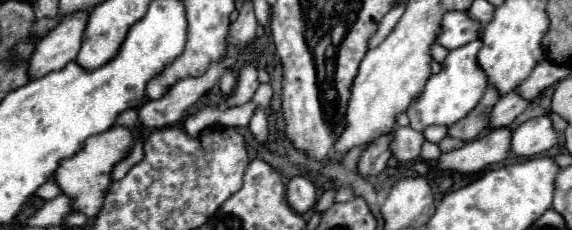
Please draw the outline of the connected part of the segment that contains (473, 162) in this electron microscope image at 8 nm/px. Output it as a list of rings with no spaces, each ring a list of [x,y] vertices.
[[[503,126],[497,130],[491,130],[483,138],[467,142],[459,150],[443,152],[437,168],[441,172],[473,174],[485,166],[503,162],[511,152],[511,134],[513,134],[513,128]]]

